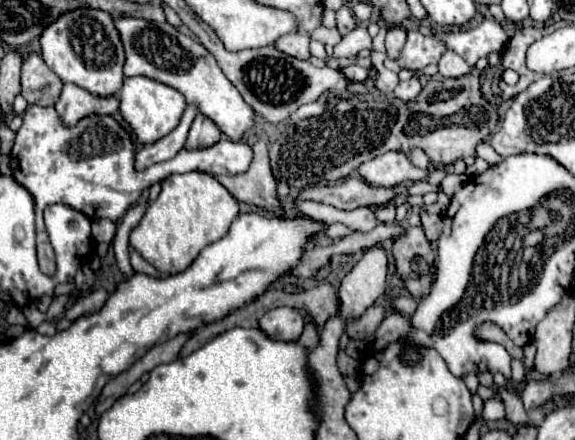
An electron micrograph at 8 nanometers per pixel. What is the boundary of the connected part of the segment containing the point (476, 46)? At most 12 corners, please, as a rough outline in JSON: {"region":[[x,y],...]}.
{"region":[[497,20],[475,28],[433,32],[425,22],[419,30],[437,38],[469,66],[509,42]]}

